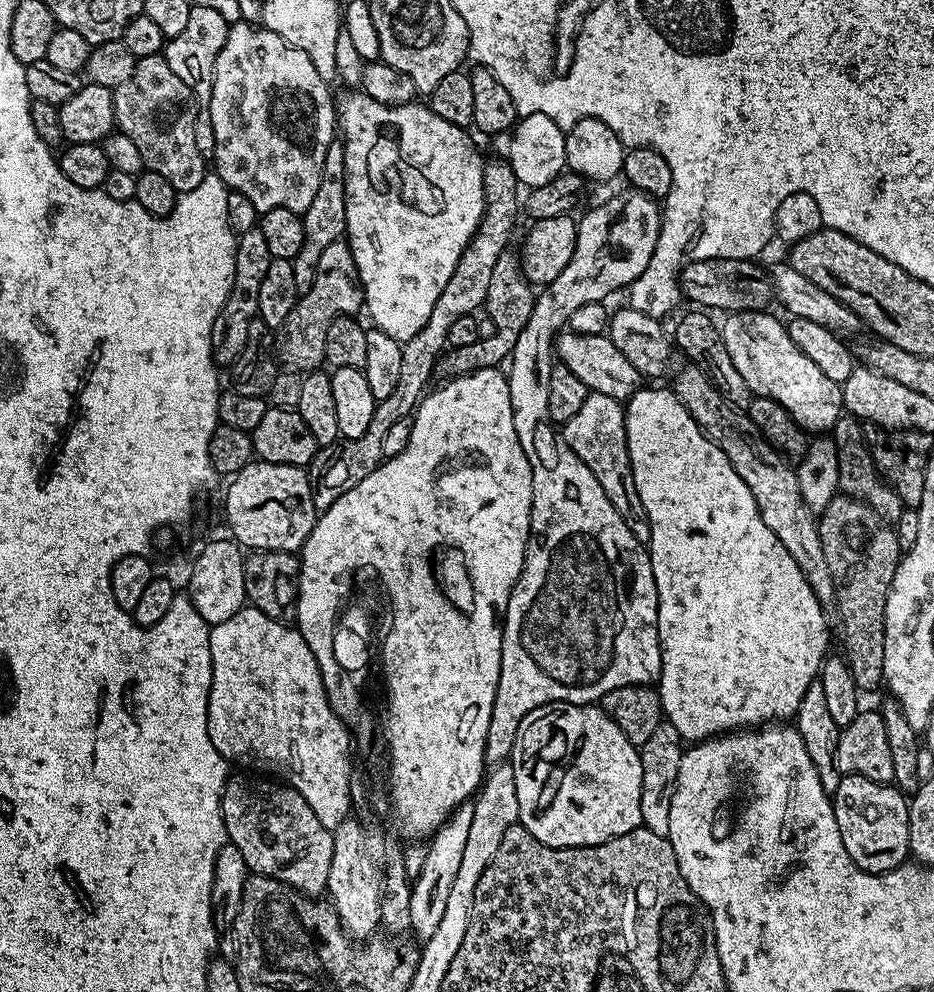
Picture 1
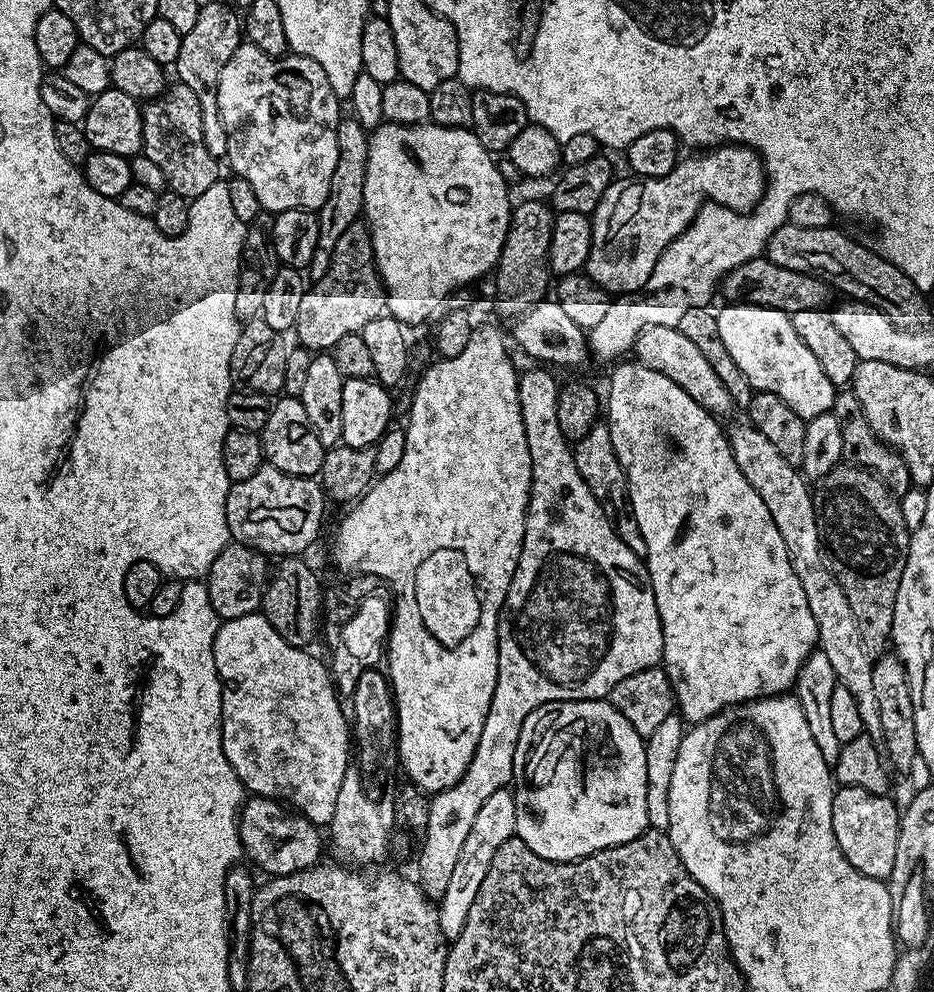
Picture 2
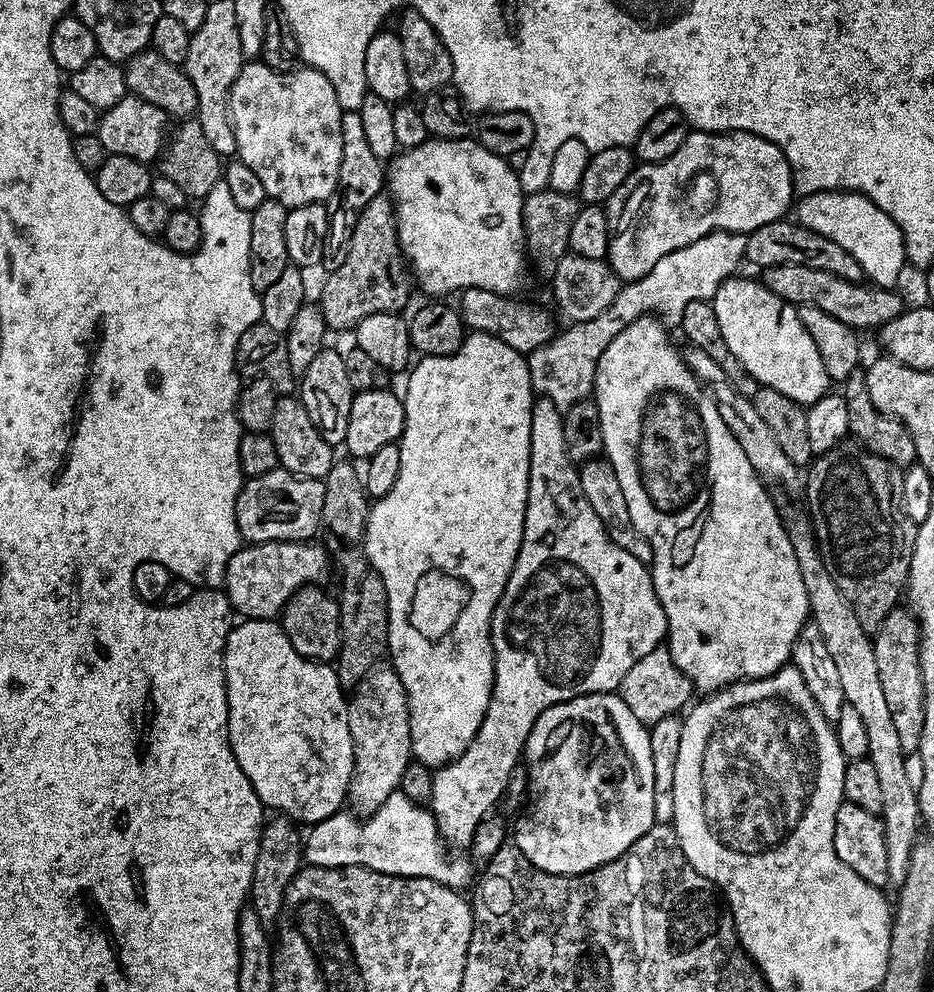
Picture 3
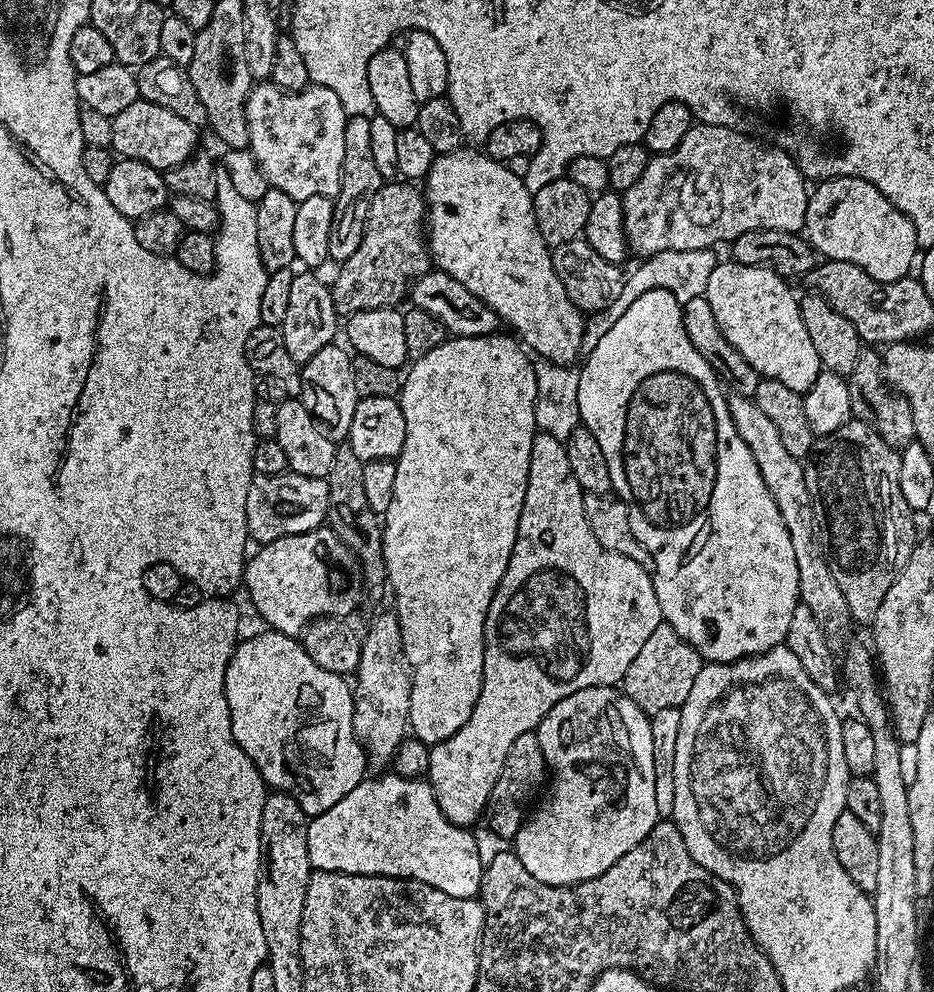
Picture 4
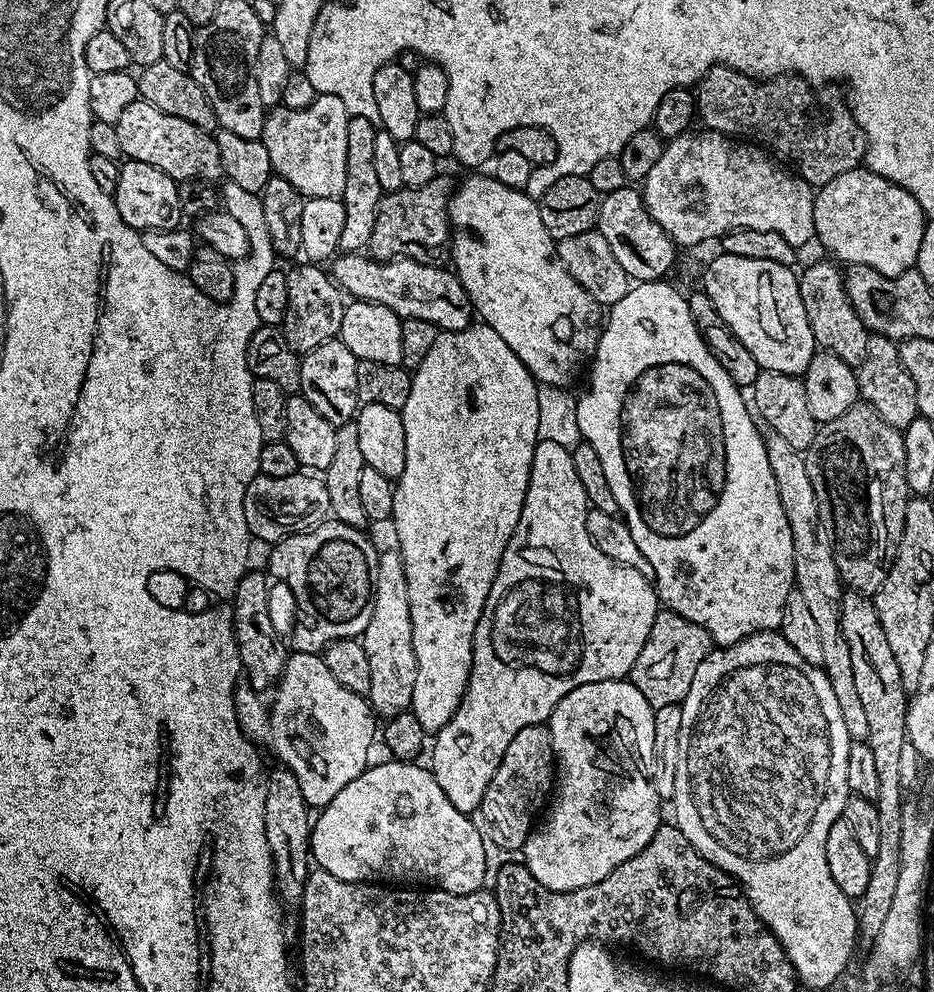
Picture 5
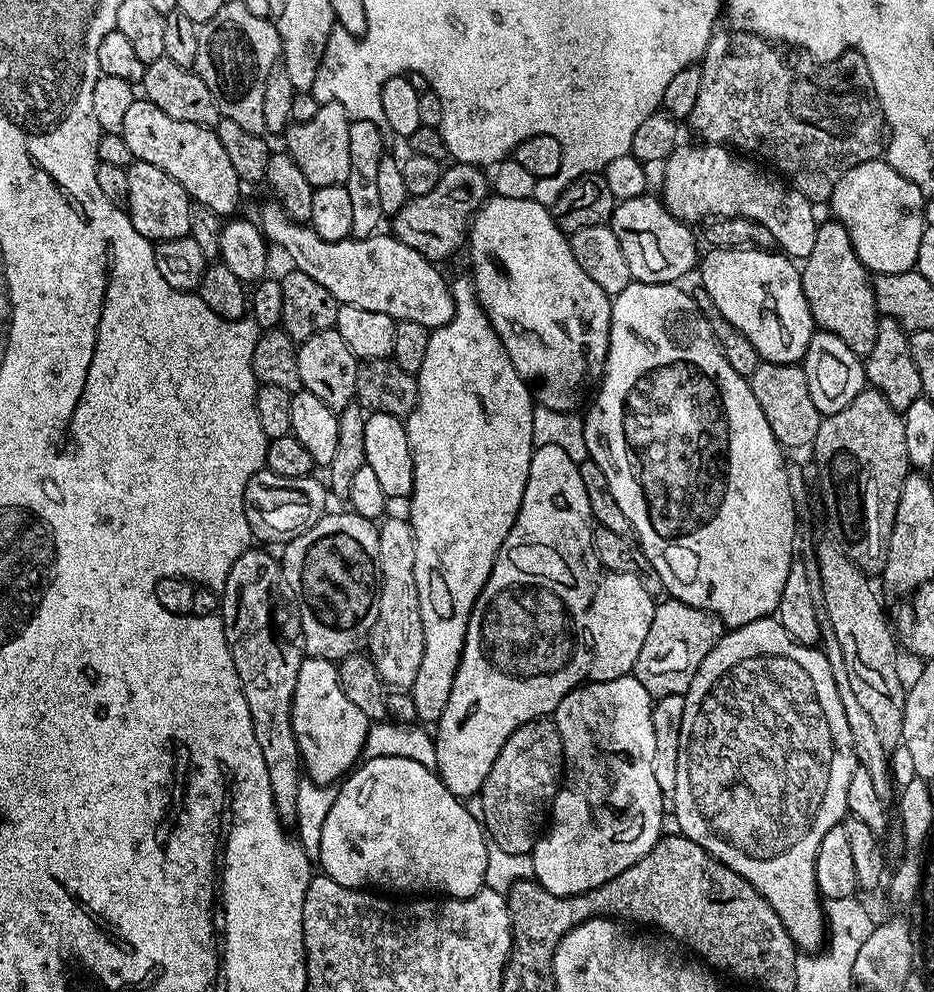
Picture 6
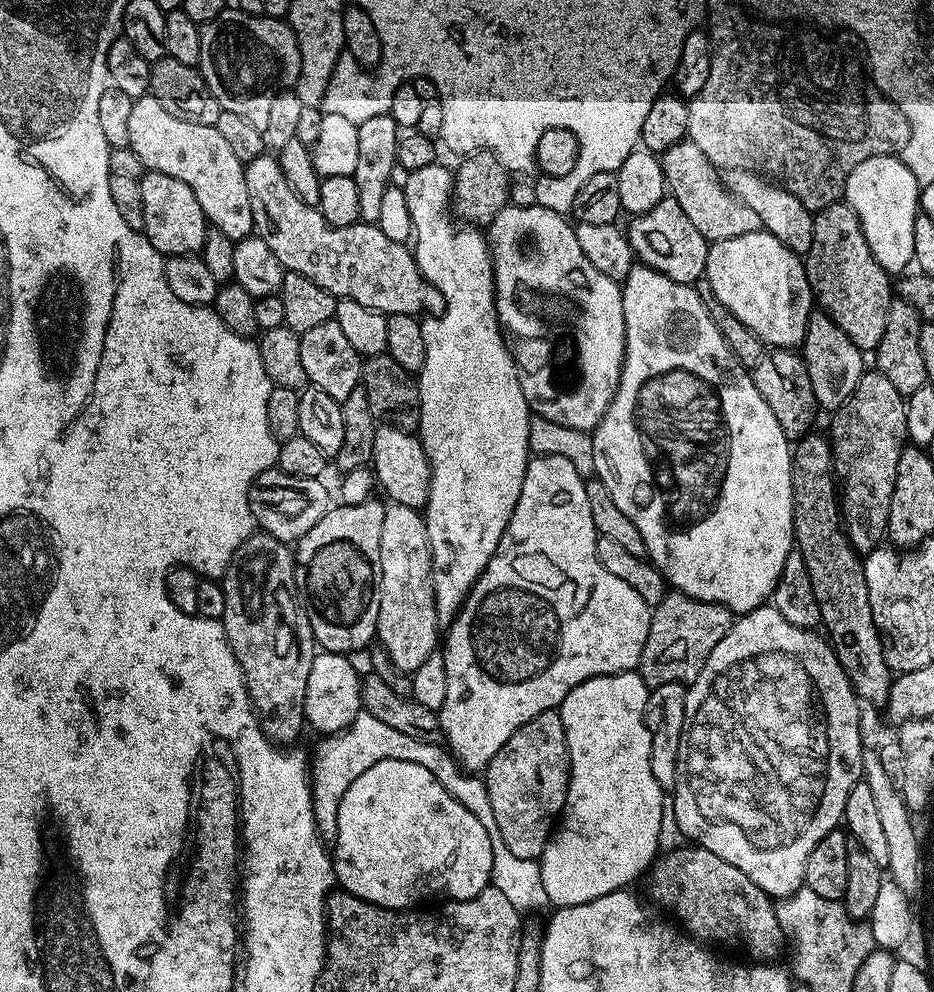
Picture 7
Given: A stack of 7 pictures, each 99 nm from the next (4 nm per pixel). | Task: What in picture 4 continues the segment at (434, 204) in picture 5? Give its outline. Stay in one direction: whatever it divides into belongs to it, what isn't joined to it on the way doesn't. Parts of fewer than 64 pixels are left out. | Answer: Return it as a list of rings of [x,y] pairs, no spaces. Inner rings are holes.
[[[396,182],[381,183],[369,199],[354,254],[342,261],[336,281],[331,281],[333,302],[340,314],[399,305],[399,300],[411,293],[412,285],[433,271],[432,254],[425,240],[425,193],[412,182],[392,183]]]

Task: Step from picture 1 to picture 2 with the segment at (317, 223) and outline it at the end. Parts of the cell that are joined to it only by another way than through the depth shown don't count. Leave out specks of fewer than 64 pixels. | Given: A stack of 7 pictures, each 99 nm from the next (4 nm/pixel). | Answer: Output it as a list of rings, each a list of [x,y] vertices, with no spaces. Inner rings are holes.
[[[354,118],[341,119],[338,126],[338,166],[334,166],[334,178],[330,182],[330,194],[318,210],[320,229],[318,230],[318,250],[306,269],[309,277],[326,274],[332,261],[334,246],[338,238],[350,230],[352,224],[361,219],[364,210],[364,183],[366,182],[366,158],[368,157],[369,133]]]

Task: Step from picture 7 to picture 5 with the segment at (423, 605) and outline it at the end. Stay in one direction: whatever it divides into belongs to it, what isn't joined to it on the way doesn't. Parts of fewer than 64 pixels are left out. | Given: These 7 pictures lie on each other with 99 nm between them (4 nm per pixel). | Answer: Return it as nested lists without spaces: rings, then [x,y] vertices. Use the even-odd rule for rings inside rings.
[[[399,551],[380,552],[374,614],[362,637],[366,658],[370,658],[370,690],[367,701],[377,717],[389,718],[409,711],[412,706],[416,659],[414,630],[410,622],[410,594],[406,590],[406,570]]]

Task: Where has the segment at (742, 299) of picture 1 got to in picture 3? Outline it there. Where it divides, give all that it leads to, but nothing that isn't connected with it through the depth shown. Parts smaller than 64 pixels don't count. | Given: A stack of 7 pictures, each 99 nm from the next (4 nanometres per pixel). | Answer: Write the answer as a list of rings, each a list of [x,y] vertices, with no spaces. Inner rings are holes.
[[[774,266],[763,273],[762,282],[787,304],[818,306],[818,310],[826,310],[826,314],[838,318],[838,322],[846,322],[846,326],[857,330],[878,330],[890,322],[890,318],[898,318],[906,311],[906,303],[899,296],[899,291],[877,288],[871,282],[847,280],[838,274],[830,274],[830,270],[814,270],[814,266]]]

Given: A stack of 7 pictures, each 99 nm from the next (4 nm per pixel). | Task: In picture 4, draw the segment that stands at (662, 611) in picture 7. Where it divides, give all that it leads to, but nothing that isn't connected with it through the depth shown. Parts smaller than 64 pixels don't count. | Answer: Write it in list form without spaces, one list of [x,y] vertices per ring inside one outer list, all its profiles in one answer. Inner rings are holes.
[[[660,623],[646,638],[642,650],[630,662],[630,670],[626,670],[622,681],[622,691],[629,696],[634,706],[638,706],[645,714],[651,714],[658,710],[670,710],[681,708],[690,698],[690,689],[694,686],[694,678],[698,678],[702,667],[702,661],[694,646],[690,646],[674,630],[674,626]]]

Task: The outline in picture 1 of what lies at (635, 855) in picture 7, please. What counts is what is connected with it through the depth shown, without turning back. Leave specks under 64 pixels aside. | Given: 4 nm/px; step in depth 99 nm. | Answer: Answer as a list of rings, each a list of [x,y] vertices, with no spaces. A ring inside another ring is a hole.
[[[595,703],[547,704],[530,710],[518,726],[510,763],[514,770],[514,786],[518,790],[518,823],[546,846],[594,846],[641,827],[642,762],[639,747],[632,744]]]

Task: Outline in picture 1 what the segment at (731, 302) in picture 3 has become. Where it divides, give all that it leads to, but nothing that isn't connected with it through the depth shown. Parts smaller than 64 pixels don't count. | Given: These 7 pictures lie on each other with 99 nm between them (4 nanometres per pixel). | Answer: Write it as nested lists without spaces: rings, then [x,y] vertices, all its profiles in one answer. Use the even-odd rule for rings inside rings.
[[[767,311],[733,312],[725,319],[728,321],[723,321],[722,331],[730,359],[746,386],[750,386],[753,397],[765,396],[778,402],[809,434],[827,433],[845,411],[841,385],[830,382],[830,378],[790,342],[783,319],[775,320],[768,315]]]

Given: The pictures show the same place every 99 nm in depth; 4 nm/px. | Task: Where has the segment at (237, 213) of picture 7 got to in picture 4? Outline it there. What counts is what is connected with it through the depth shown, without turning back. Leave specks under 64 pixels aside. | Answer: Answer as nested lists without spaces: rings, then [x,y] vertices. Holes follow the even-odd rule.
[[[139,99],[126,106],[122,114],[112,117],[111,151],[125,160],[146,162],[146,166],[167,170],[176,168],[194,155],[198,148],[196,136],[198,129],[190,126],[186,118],[178,118],[174,110],[166,110],[166,106]]]

